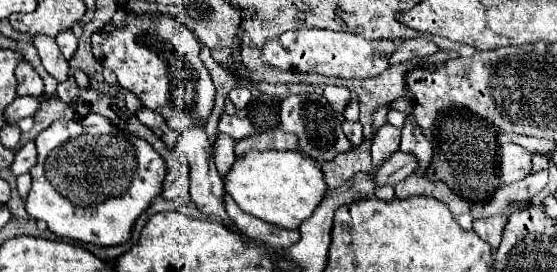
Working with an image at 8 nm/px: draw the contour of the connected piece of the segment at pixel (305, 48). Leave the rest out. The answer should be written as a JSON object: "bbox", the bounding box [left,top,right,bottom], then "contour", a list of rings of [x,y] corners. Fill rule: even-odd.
{"bbox":[263,29,397,79],"contour":[[[295,29],[279,35],[277,39],[267,41],[263,47],[263,63],[285,69],[285,71],[303,71],[303,73],[321,73],[333,77],[347,79],[367,79],[377,77],[385,69],[389,69],[389,53],[393,53],[397,45],[389,39],[381,41],[365,41],[353,33],[341,31],[325,31],[325,29]]]}

